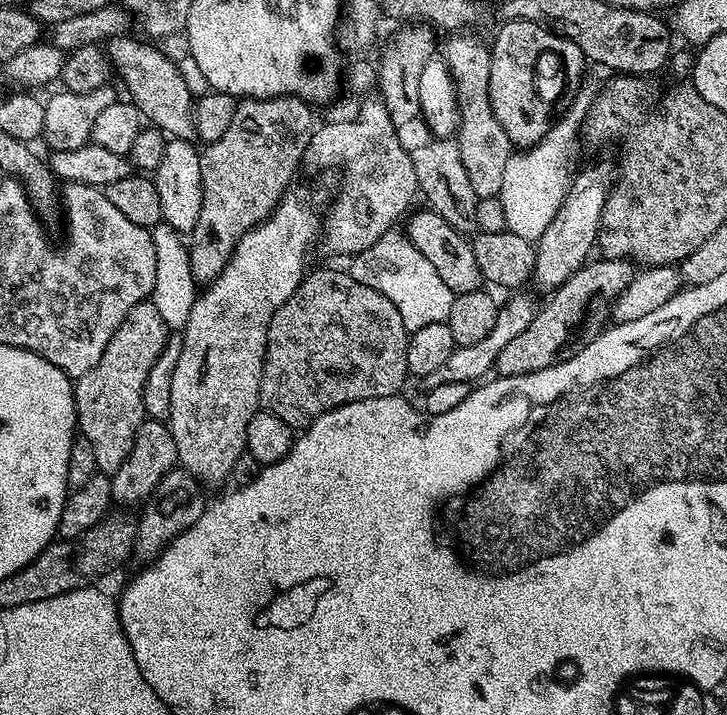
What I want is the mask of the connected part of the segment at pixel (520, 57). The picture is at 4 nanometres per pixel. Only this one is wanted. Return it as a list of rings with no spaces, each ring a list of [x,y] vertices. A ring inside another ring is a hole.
[[[510,20],[501,23],[499,27],[500,33],[497,34],[496,41],[491,41],[490,44],[490,104],[498,122],[502,122],[502,130],[506,130],[510,142],[517,149],[527,150],[548,135],[548,129],[565,107],[564,100],[571,101],[581,91],[580,79],[584,76],[586,57],[574,42],[557,36],[549,28],[543,28],[534,22]]]

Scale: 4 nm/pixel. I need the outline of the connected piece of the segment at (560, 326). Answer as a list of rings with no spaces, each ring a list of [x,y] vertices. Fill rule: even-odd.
[[[589,259],[567,282],[552,292],[530,326],[498,353],[495,371],[500,376],[525,376],[546,370],[552,364],[560,364],[604,331],[612,314],[613,302],[622,290],[630,286],[638,268],[631,260],[599,259]]]

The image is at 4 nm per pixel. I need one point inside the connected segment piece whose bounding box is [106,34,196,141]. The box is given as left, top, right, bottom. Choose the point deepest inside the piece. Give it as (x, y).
(154, 80)

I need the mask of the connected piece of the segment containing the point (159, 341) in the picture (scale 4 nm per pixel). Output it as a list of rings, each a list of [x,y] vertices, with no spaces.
[[[146,299],[114,330],[114,338],[102,350],[98,366],[78,377],[74,384],[76,393],[76,422],[79,435],[86,437],[90,446],[94,446],[94,462],[100,474],[111,474],[126,462],[126,454],[134,446],[134,438],[145,422],[142,406],[142,390],[150,366],[162,354],[170,335],[166,322],[158,314],[151,299]]]

